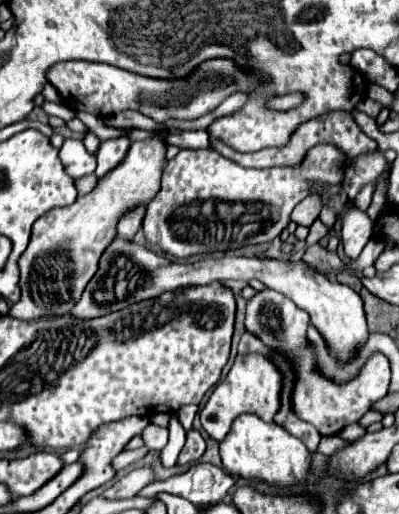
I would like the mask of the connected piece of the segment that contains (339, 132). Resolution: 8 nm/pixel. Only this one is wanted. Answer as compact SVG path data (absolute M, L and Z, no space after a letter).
M332 112L332 114L322 114L322 116L312 118L306 124L302 124L300 130L296 130L296 134L292 136L292 142L288 142L288 146L284 146L284 148L264 148L260 152L242 154L238 150L232 150L230 146L224 146L222 142L216 142L216 152L220 152L224 158L230 158L232 162L236 162L236 164L240 164L244 168L270 168L270 166L292 168L292 166L300 166L306 160L308 150L312 146L316 146L316 144L332 144L332 146L336 146L348 158L346 166L354 158L358 158L360 154L376 152L378 150L378 144L360 130L360 126L354 122L352 114L348 114L348 112Z

